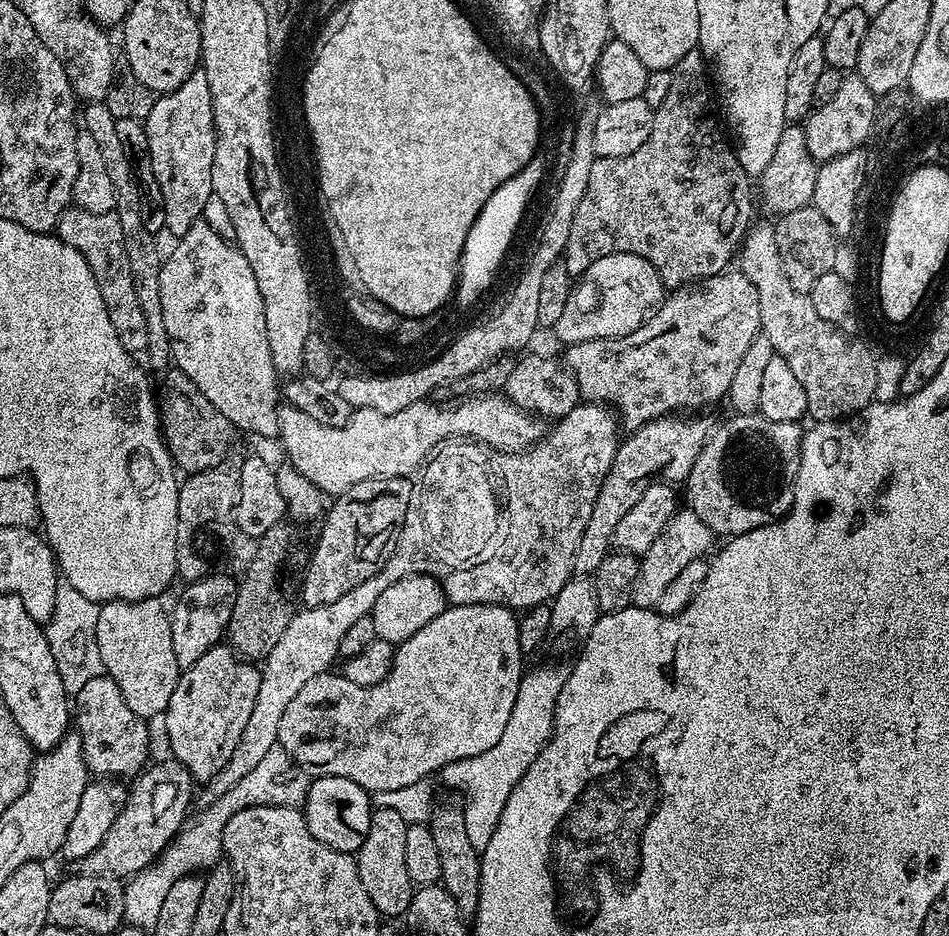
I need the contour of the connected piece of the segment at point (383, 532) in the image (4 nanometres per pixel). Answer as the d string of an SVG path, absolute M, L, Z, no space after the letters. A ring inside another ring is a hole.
M374 476L350 486L327 505L319 525L320 537L312 548L312 561L300 588L303 607L337 601L342 594L354 590L354 586L362 586L366 578L387 562L388 551L406 518L413 487L413 481L407 476Z

